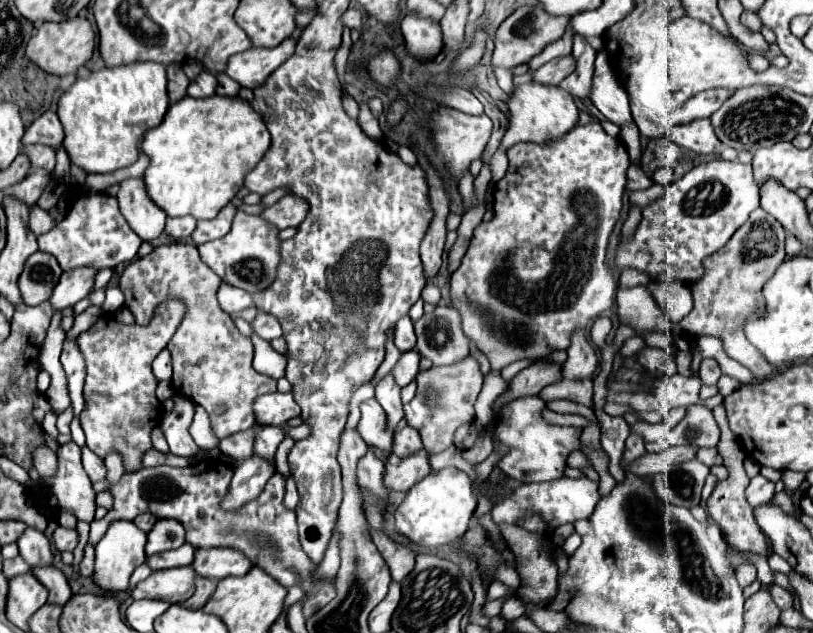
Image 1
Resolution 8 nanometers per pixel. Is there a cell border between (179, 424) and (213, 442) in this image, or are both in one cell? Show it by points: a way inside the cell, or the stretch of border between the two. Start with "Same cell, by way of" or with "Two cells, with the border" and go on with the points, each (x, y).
Two cells, with the border (195, 405), (194, 420), (192, 426), (190, 427), (190, 433), (192, 434), (193, 440), (195, 440), (195, 442), (201, 448), (204, 448), (205, 452)

